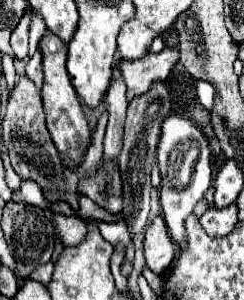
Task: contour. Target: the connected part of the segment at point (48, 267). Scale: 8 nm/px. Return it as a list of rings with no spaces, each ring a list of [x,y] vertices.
[[[47,262],[47,264],[43,264],[43,266],[39,266],[29,278],[33,278],[33,280],[37,280],[37,282],[41,282],[41,284],[49,284],[49,280],[51,280],[51,274],[53,274],[53,262]]]

